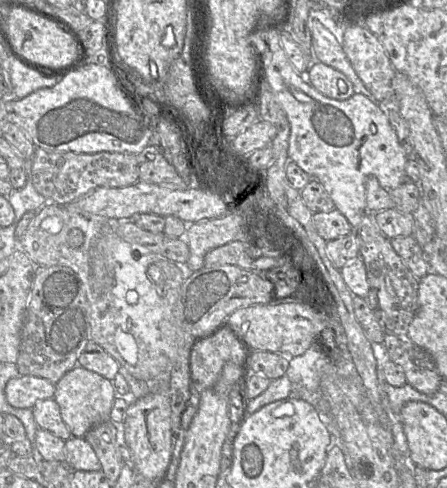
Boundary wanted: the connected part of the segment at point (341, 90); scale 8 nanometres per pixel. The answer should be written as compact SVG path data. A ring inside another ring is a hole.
M318 61L310 65L306 79L319 93L334 100L347 100L355 94L351 81L343 73Z

